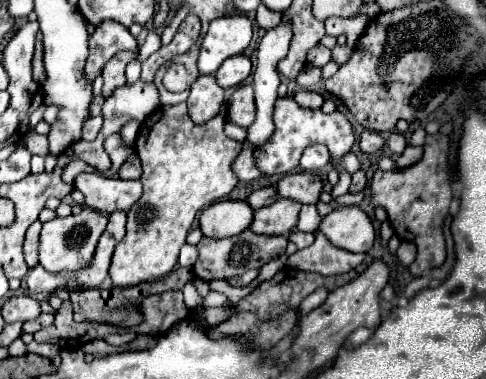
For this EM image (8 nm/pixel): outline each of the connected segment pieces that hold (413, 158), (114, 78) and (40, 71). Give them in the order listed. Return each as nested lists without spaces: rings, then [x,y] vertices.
[[[408,146],[396,164],[398,168],[408,168],[410,164],[416,164],[420,158],[422,158],[422,146]]]
[[[134,50],[134,52],[118,52],[118,54],[104,66],[104,70],[102,70],[102,76],[104,76],[102,96],[104,96],[104,98],[108,98],[114,88],[118,88],[118,86],[122,86],[122,84],[126,82],[124,68],[126,68],[126,64],[128,64],[132,58],[136,58],[136,54],[138,54],[138,50]]]
[[[36,44],[34,60],[32,60],[32,76],[38,84],[44,82],[44,64],[42,64],[42,44]]]

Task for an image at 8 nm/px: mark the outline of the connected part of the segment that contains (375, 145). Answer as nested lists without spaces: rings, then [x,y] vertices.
[[[364,130],[360,140],[358,140],[362,152],[380,152],[384,148],[384,138],[378,134],[378,132],[370,132],[370,130]]]

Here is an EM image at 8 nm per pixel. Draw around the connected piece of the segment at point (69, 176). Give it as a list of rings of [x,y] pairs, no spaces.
[[[72,160],[72,162],[66,166],[66,170],[64,170],[64,174],[62,174],[62,180],[68,182],[68,184],[72,184],[74,178],[76,178],[80,172],[90,172],[90,166],[84,164],[82,160]]]

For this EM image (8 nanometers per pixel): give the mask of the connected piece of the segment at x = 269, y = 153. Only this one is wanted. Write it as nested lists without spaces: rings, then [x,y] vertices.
[[[284,96],[284,98],[276,100],[274,124],[276,124],[276,132],[272,136],[272,142],[264,144],[264,148],[258,148],[256,154],[254,154],[256,156],[256,166],[262,170],[262,174],[286,174],[286,172],[292,172],[294,168],[298,168],[298,162],[300,162],[300,156],[302,156],[304,148],[308,148],[312,144],[324,144],[324,146],[328,146],[330,154],[334,156],[334,168],[340,174],[340,180],[338,180],[331,192],[333,200],[348,192],[352,176],[340,166],[340,158],[352,150],[352,146],[356,142],[356,136],[354,136],[350,120],[342,112],[336,110],[332,114],[324,114],[322,110],[300,108],[292,96]]]

